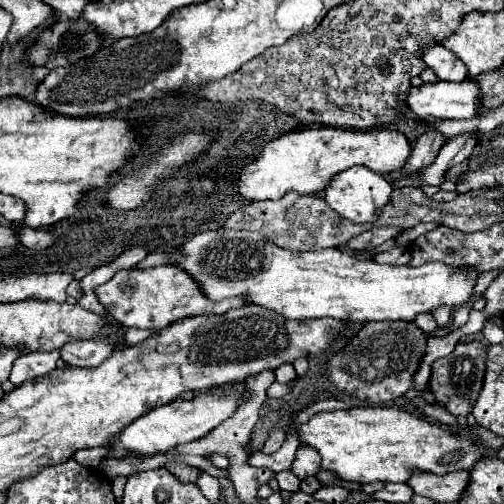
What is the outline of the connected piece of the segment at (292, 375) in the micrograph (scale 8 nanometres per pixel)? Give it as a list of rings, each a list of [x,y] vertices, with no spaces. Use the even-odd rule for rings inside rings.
[[[283,364],[275,370],[276,381],[281,384],[288,384],[296,378],[296,372],[293,364]]]

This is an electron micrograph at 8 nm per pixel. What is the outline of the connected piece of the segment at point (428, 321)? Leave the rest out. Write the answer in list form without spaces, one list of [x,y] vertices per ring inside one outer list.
[[[421,314],[421,316],[417,316],[417,318],[415,318],[415,324],[417,324],[423,332],[427,332],[427,334],[431,334],[431,332],[437,328],[435,318],[433,318],[431,314]]]

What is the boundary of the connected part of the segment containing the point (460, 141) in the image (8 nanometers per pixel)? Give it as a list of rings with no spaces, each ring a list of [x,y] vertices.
[[[461,134],[461,136],[453,136],[447,144],[443,144],[443,148],[439,150],[435,162],[419,176],[419,178],[407,178],[403,176],[395,188],[403,188],[403,186],[425,186],[425,184],[433,184],[439,186],[443,182],[443,174],[453,166],[459,164],[463,160],[469,158],[469,154],[473,152],[477,144],[475,134]]]

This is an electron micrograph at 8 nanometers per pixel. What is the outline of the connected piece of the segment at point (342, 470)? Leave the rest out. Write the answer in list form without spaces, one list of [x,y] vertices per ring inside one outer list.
[[[367,406],[321,412],[299,426],[299,440],[321,454],[321,468],[333,470],[349,482],[405,482],[413,472],[449,474],[467,470],[481,458],[481,448],[467,436],[457,436],[413,410],[399,406]]]

